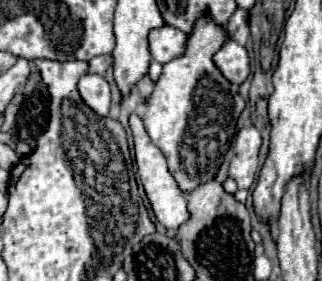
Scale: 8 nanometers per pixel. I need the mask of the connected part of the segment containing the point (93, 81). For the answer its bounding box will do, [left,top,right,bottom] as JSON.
[80,74,110,116]

